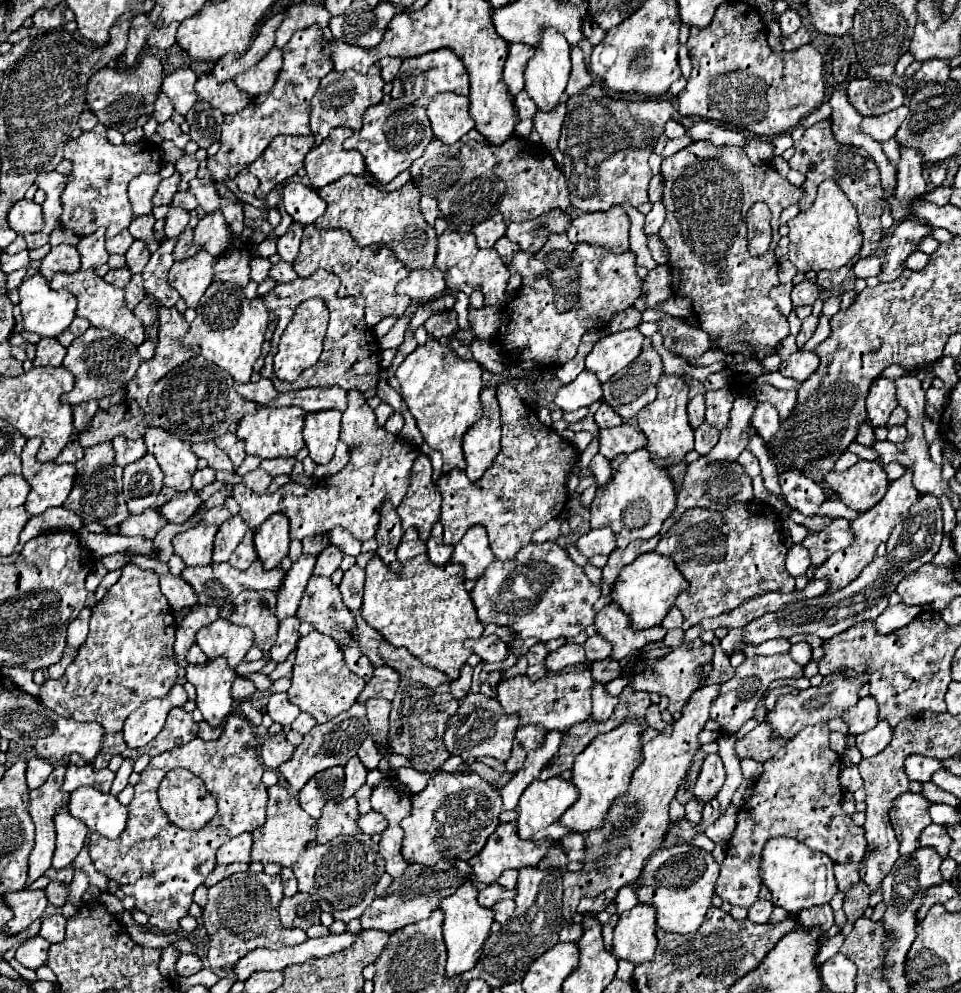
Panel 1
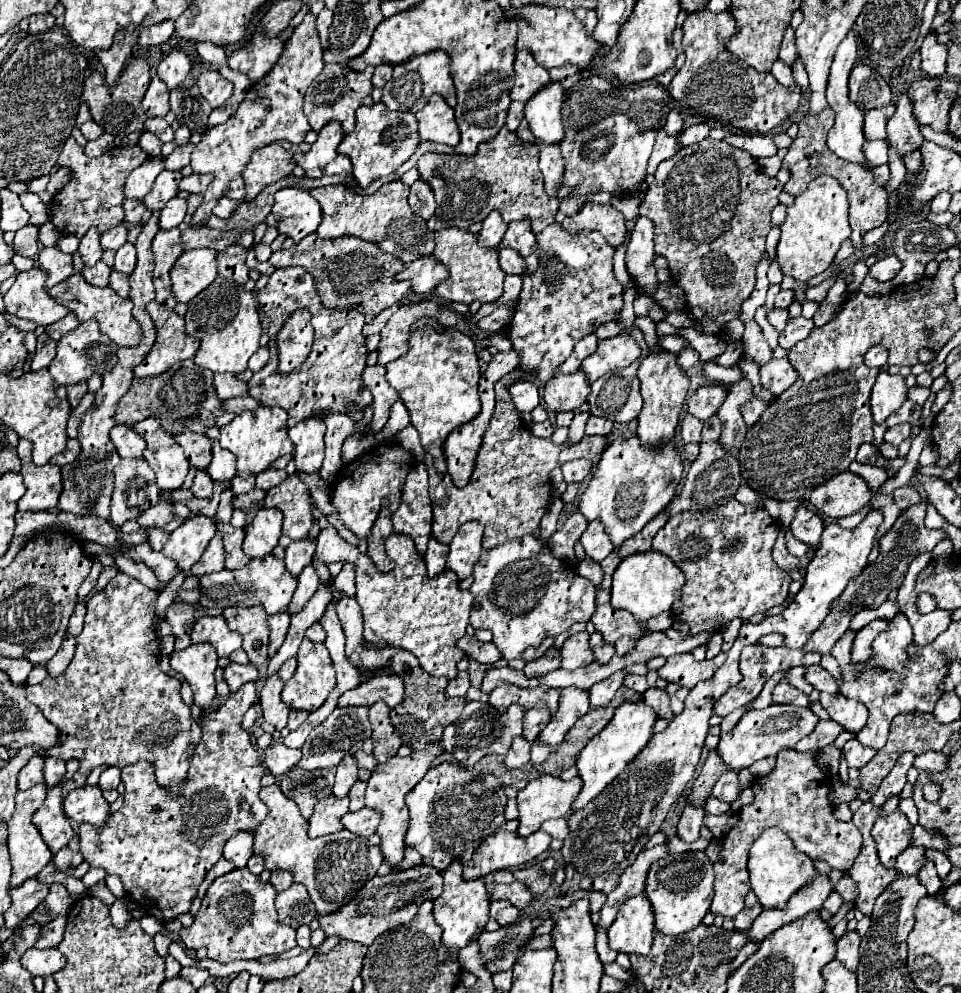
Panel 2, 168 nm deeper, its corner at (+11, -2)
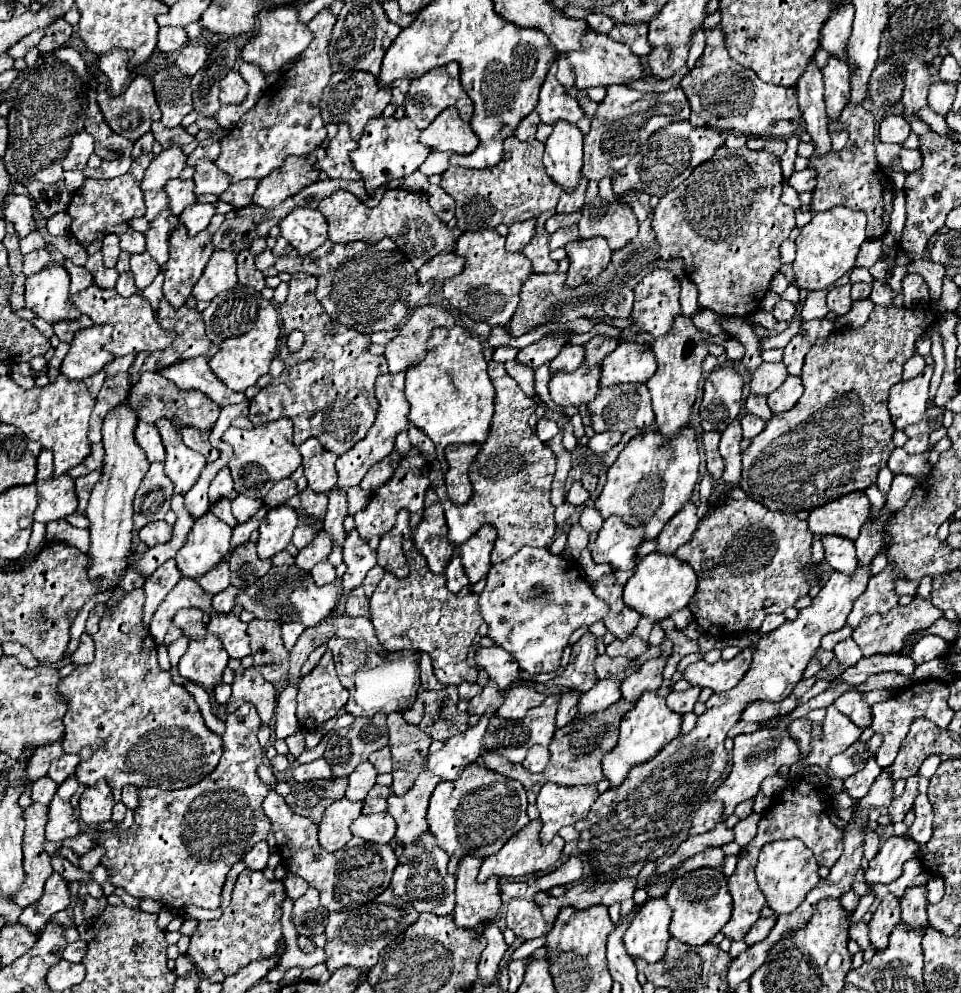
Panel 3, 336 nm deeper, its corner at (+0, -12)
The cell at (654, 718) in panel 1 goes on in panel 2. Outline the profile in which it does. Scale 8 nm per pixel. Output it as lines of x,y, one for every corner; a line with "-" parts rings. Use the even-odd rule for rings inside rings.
649,688
645,694
643,694
643,700
645,704
649,704
651,708
655,708
657,714
671,714
671,708
669,708
669,696
665,690
659,690
659,688

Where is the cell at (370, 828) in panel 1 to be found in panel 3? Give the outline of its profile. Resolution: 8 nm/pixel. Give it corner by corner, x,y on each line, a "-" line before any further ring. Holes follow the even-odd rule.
388,812
374,814
374,816
358,816
350,826
354,836
360,836
368,842
388,844
394,838
396,822

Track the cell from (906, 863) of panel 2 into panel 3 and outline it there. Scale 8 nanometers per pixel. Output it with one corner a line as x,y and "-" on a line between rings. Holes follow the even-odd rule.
912,886
906,888
902,898
902,922
908,926
926,926
928,922
928,900
926,900
926,886

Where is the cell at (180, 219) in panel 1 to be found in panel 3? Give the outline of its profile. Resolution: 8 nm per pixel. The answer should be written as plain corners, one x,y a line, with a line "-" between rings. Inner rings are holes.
192,204
188,208
184,208
184,212
180,214
180,222
186,226
188,234
194,236
198,232
202,232
208,224
210,224
210,218
214,216
214,204

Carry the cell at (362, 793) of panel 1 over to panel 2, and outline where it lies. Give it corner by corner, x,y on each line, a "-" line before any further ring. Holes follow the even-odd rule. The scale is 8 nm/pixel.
355,782
353,784
353,788
349,790
349,798
351,798
351,806
349,806
349,810
351,812
357,812
357,810
361,810
363,806
365,806
365,788
367,788
367,782

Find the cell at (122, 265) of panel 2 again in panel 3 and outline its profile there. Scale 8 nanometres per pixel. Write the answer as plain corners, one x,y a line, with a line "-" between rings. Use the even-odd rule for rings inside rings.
148,252
132,254
130,256
130,272
132,272
134,280
136,280
136,286
142,290
156,278
158,264
156,264
156,260

